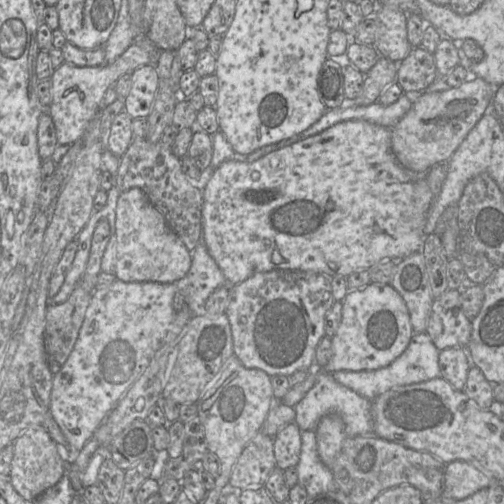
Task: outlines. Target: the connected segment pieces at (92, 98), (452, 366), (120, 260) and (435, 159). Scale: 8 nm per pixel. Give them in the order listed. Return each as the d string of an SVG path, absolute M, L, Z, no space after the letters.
M136 37L135 40L133 41L133 43L124 51L124 53L120 57L118 57L116 60L114 60L112 63L104 63L99 66L76 66L76 65L64 62L63 64L61 64L61 66L59 66L55 70L53 70L52 75L50 77L51 105L50 105L49 112L44 112L44 113L49 113L49 115L51 116L51 118L53 120L53 123L54 123L55 129L56 129L56 139L57 139L58 145L71 145L75 141L77 141L79 138L81 138L83 136L83 134L85 133L90 121L102 109L103 103L104 103L104 105L109 105L116 99L122 99L122 98L117 97L116 92L114 90L114 84L117 82L117 80L123 74L132 73L135 69L137 69L138 67L140 67L142 65L147 65L147 64L154 64L155 65L156 62L158 61L159 51L163 51L163 50L159 50L153 43L151 43L149 41L149 39L147 39L147 37Z
M447 348L439 353L441 377L448 381L456 390L464 391L470 366L465 348Z
M139 188L122 192L116 207L117 261L116 278L123 282L175 283L189 271L191 252L169 227L163 214L156 209Z
M469 77L458 87L421 92L410 110L391 128L391 147L397 161L419 174L437 164L446 164L480 118L491 112L494 90L484 79Z

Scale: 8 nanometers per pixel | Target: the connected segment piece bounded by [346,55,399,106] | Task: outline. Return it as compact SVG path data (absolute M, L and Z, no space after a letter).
M379 56L375 65L365 74L364 85L360 96L346 103L367 106L379 100L383 91L396 82L398 64L384 56Z

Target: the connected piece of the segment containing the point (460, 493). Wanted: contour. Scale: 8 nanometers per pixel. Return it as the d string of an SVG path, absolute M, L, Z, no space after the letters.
M456 460L446 464L442 498L463 500L498 483L473 465Z

